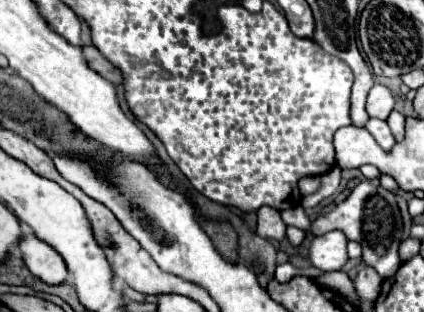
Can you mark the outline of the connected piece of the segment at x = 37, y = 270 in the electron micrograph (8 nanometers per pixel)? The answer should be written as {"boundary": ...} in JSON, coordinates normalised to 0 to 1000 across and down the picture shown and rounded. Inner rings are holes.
{"boundary":[[[78,750],[54,756],[45,776],[54,808],[54,833],[78,885],[111,910],[153,910],[158,904],[158,853],[144,821],[116,795],[106,776],[83,763]]]}

